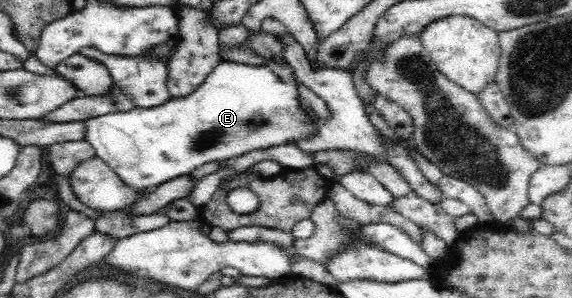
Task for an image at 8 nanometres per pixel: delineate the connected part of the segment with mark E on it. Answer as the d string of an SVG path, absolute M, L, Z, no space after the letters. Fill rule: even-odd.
M283 59L281 62L266 62L265 66L221 60L189 94L169 96L159 106L135 107L87 119L84 139L127 186L137 190L153 189L175 177L189 175L207 162L228 161L255 150L267 150L314 137L321 121L313 121L302 107L298 84L294 68Z

